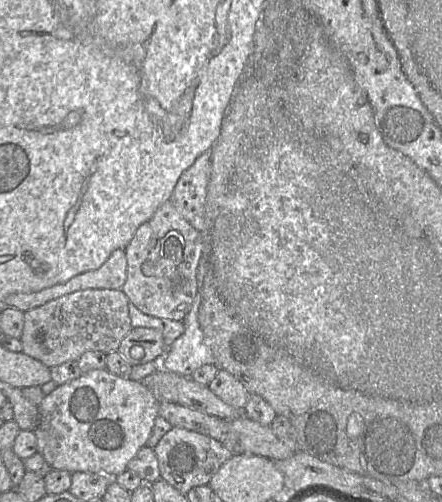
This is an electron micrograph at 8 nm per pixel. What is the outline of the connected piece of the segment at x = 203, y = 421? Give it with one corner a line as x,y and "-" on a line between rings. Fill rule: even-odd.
168,401
160,402
159,415
171,423
173,427
182,427
213,437
233,455
245,453
229,420

